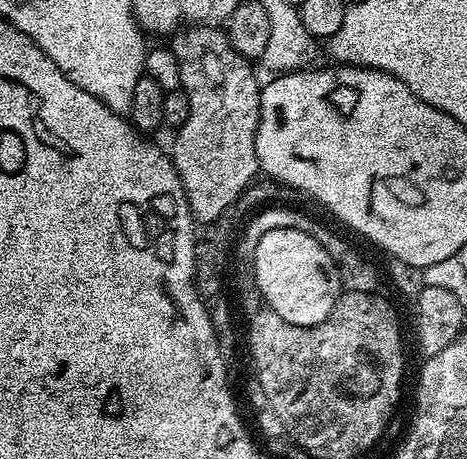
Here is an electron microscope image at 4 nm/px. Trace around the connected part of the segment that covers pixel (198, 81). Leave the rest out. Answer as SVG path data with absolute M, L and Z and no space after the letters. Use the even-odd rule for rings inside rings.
M188 26L170 40L169 46L179 63L179 86L189 97L189 121L174 132L175 148L170 148L169 154L187 194L192 216L200 224L215 223L222 215L226 216L230 212L239 194L256 182L260 174L255 134L259 128L261 79L255 76L251 68L254 66L241 58L233 45L229 45L226 30L218 26Z

